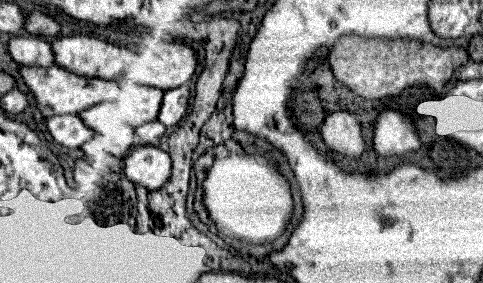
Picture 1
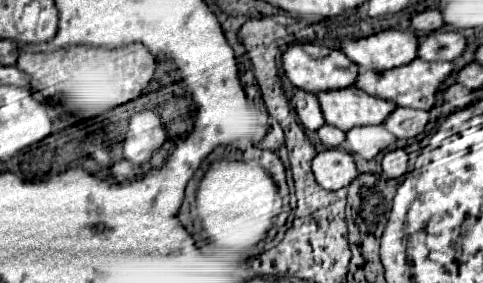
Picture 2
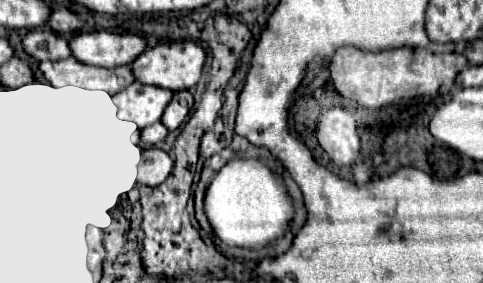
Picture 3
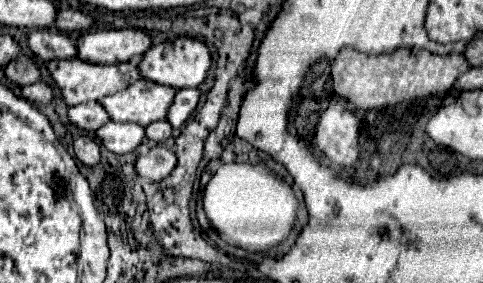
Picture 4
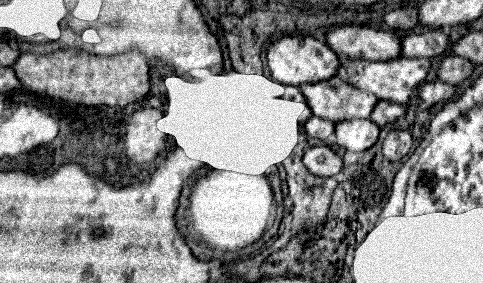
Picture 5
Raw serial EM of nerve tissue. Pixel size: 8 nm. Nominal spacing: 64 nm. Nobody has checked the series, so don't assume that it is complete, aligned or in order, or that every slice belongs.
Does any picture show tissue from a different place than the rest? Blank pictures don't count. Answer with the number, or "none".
none

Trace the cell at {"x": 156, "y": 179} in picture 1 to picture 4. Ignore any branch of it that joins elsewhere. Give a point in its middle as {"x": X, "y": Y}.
{"x": 155, "y": 166}

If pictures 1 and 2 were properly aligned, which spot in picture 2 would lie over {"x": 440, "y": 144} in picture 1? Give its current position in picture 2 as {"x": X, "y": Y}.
{"x": 45, "y": 149}

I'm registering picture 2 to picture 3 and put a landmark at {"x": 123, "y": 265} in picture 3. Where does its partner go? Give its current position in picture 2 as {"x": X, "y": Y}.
{"x": 359, "y": 265}

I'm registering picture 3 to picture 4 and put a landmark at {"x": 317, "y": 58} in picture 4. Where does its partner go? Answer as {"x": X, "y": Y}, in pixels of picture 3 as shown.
{"x": 317, "y": 58}

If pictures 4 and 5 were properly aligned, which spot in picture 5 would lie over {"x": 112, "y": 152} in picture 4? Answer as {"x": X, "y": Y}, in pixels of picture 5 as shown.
{"x": 370, "y": 152}

